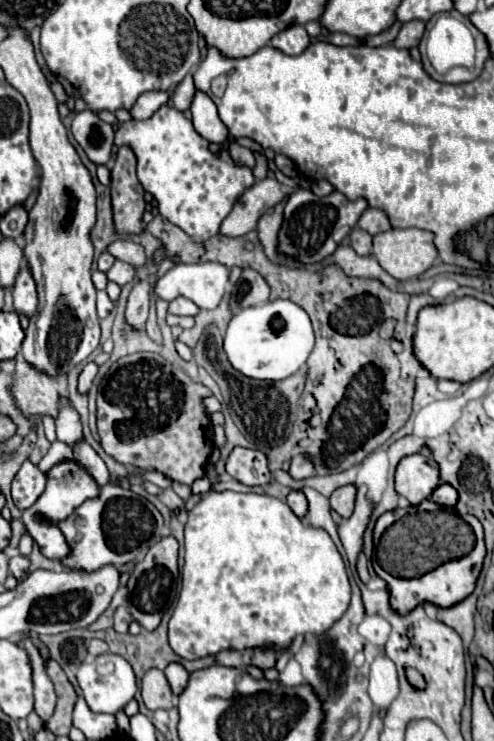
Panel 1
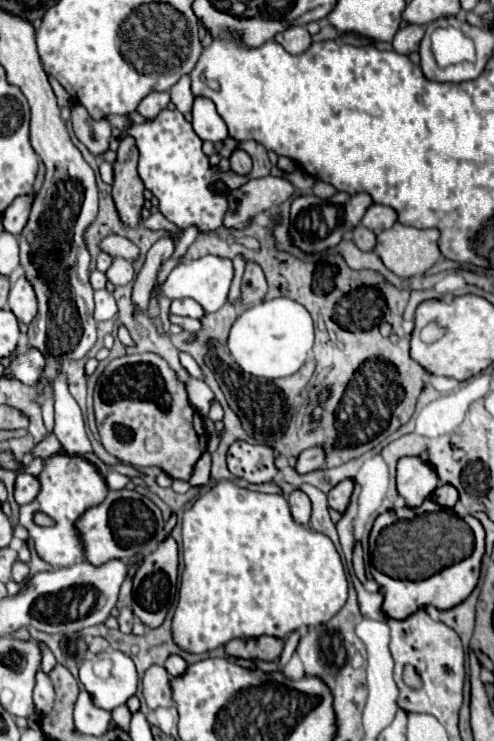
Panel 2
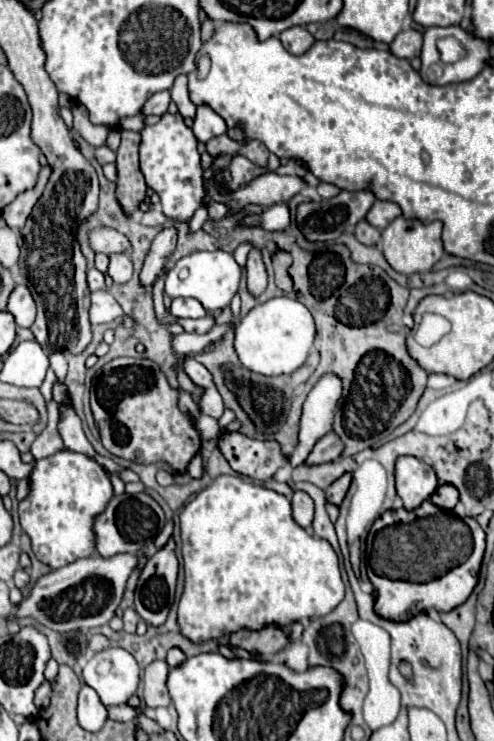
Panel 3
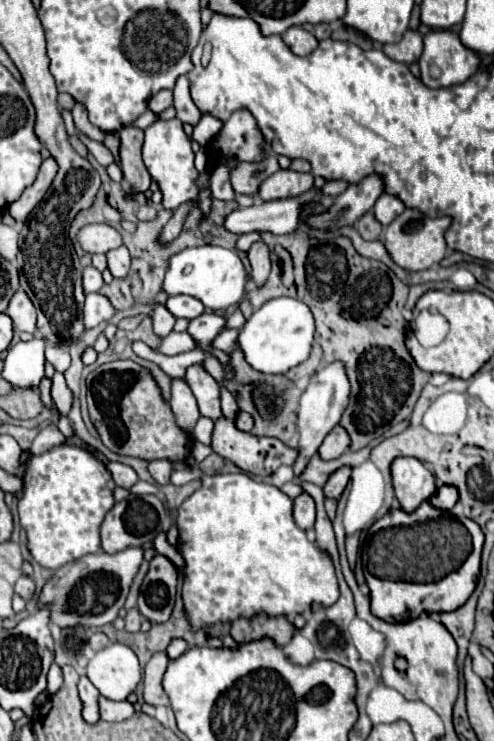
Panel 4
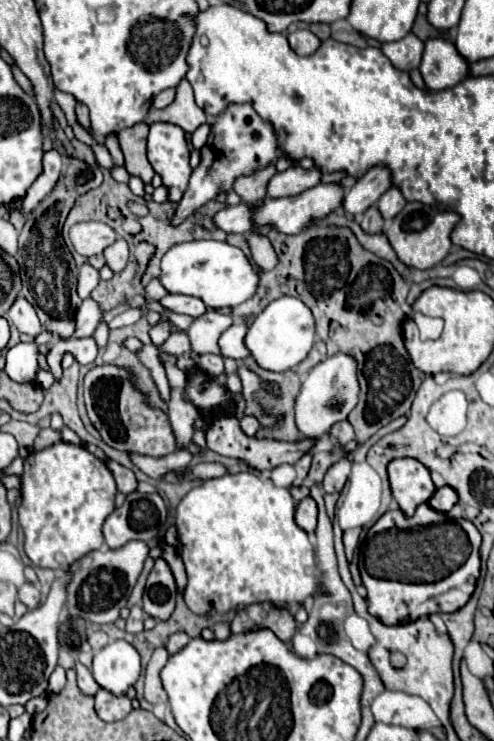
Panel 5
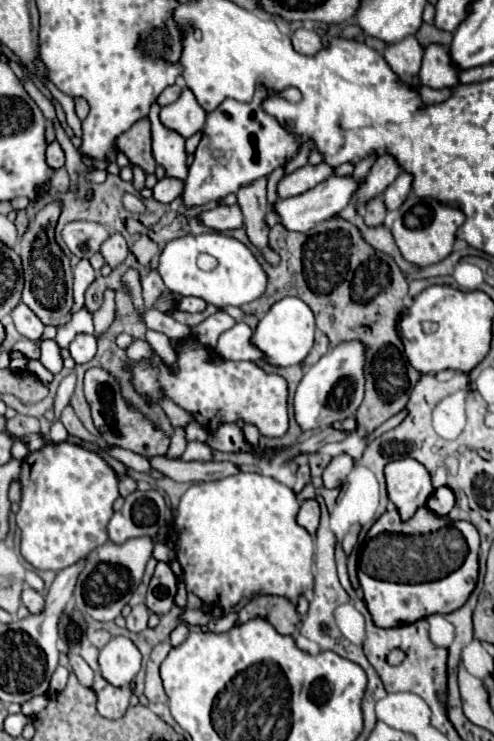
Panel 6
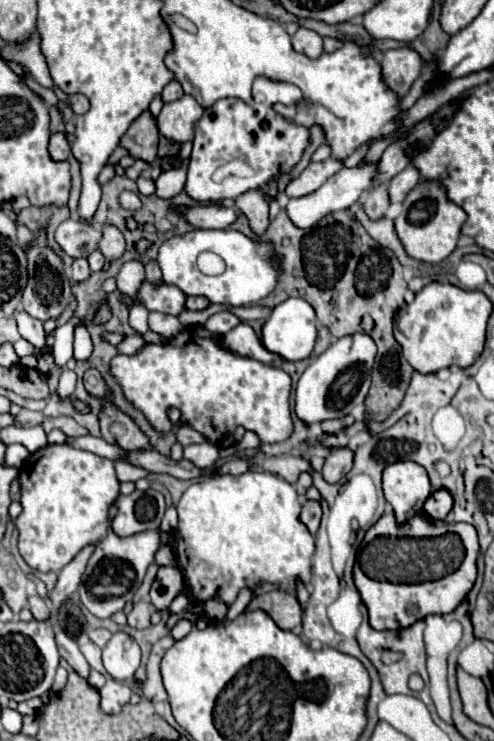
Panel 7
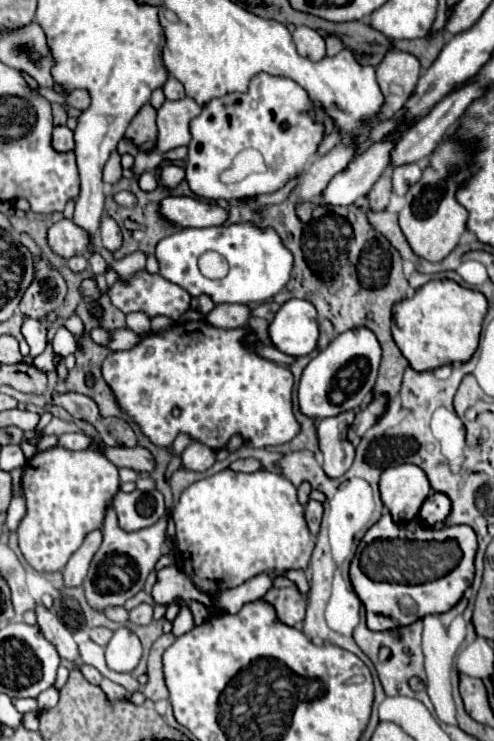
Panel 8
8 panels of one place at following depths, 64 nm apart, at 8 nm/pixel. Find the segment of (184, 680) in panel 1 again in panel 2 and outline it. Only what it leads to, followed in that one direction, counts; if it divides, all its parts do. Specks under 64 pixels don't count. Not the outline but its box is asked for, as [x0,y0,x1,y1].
[164,656,188,678]

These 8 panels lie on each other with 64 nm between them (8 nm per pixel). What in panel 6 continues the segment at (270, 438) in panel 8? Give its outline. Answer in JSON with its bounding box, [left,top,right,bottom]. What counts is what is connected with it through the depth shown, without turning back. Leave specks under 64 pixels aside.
[132,338,288,436]

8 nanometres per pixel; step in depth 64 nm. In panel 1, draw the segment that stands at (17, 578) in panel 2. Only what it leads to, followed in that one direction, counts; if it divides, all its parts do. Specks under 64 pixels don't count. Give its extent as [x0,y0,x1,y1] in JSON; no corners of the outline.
[10,554,30,580]

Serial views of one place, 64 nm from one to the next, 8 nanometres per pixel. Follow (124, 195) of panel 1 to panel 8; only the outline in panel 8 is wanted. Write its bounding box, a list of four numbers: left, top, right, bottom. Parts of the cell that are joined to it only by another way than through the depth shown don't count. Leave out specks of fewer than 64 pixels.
[126,104,158,152]

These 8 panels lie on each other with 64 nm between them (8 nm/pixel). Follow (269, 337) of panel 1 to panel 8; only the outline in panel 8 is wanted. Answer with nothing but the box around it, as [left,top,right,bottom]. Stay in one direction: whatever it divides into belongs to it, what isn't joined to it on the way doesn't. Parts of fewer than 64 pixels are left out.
[268,298,318,358]

